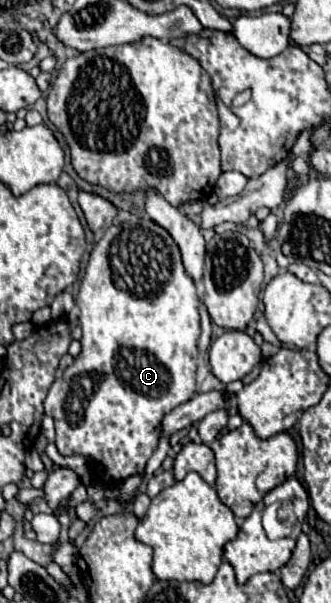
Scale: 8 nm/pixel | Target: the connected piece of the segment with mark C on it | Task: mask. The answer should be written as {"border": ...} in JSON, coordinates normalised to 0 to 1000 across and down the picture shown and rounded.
{"border":[[[399,363],[399,367],[381,367],[381,370],[332,373],[314,383],[308,396],[284,406],[284,413],[272,420],[272,433],[266,433],[260,453],[248,459],[248,473],[242,473],[242,483],[236,483],[236,493],[230,493],[230,506],[242,509],[242,542],[248,542],[248,562],[242,566],[248,566],[248,582],[224,595],[224,602],[193,615],[193,622],[151,638],[145,655],[133,662],[133,685],[163,695],[163,705],[169,705],[169,741],[175,741],[175,748],[187,755],[254,755],[254,758],[266,758],[266,765],[284,768],[284,774],[296,778],[296,798],[302,801],[356,804],[393,788],[435,784],[441,765],[453,761],[453,755],[477,741],[483,695],[508,682],[538,675],[544,668],[562,668],[568,662],[580,662],[580,655],[592,648],[592,592],[598,592],[598,575],[592,572],[598,572],[598,559],[604,559],[592,473],[574,463],[574,456],[562,453],[562,446],[550,439],[550,430],[544,430],[544,413],[526,403],[526,396],[508,390],[508,383],[489,380],[471,370],[465,370],[465,383],[453,383],[453,380],[429,376],[423,363]]]}

